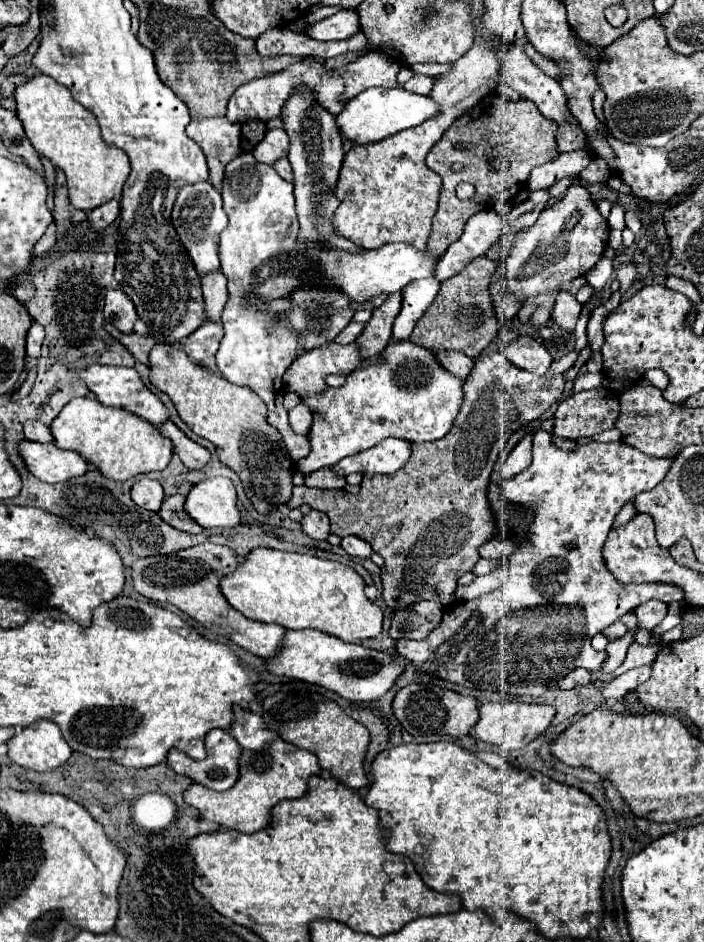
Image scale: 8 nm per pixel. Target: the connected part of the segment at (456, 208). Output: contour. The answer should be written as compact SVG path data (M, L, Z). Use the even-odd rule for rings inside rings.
M528 99L508 101L506 111L496 109L492 113L482 113L478 117L474 117L470 111L460 115L426 157L426 165L432 171L436 171L444 181L426 249L432 249L436 257L442 257L448 245L460 239L468 217L472 217L478 211L492 209L498 201L512 201L512 197L516 197L526 185L528 175L534 167L548 163L560 155L556 151L554 135L556 123L544 119L544 115ZM456 161L464 165L460 173L454 173L450 169ZM458 183L472 183L476 187L474 197L468 201L460 201L456 197Z

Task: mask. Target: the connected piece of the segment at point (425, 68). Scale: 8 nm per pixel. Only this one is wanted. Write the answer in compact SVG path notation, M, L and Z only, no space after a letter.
M414 64L411 69L414 73L426 73L426 75L441 75L448 72L451 68L450 64Z

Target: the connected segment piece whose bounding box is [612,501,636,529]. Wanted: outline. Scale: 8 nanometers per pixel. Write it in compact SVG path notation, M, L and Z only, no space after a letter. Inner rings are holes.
M630 501L630 503L626 503L626 505L620 509L620 513L616 515L616 521L614 521L612 529L620 527L620 525L626 525L634 515L636 515L636 509L634 509L634 505L632 505L632 501Z

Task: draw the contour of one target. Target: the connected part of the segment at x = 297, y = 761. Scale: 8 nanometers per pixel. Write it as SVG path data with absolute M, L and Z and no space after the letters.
M282 739L272 741L272 745L268 745L266 751L242 751L238 765L240 777L232 789L220 793L206 789L204 785L192 783L184 793L184 801L196 807L202 813L202 817L218 823L220 827L236 829L242 833L252 833L268 827L270 809L282 799L302 797L308 789L308 779L312 775L320 775L318 757L314 753L286 743Z

